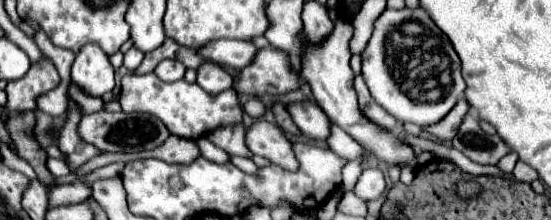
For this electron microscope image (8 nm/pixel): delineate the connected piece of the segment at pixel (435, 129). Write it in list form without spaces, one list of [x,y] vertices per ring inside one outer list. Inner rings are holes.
[[[460,99],[460,101],[454,105],[454,109],[452,109],[442,121],[438,121],[438,123],[434,123],[434,125],[428,125],[428,127],[422,127],[422,131],[434,135],[434,137],[440,139],[440,141],[450,141],[450,139],[456,135],[458,125],[460,125],[462,117],[466,115],[466,111],[468,111],[468,103],[466,103],[464,99]]]

